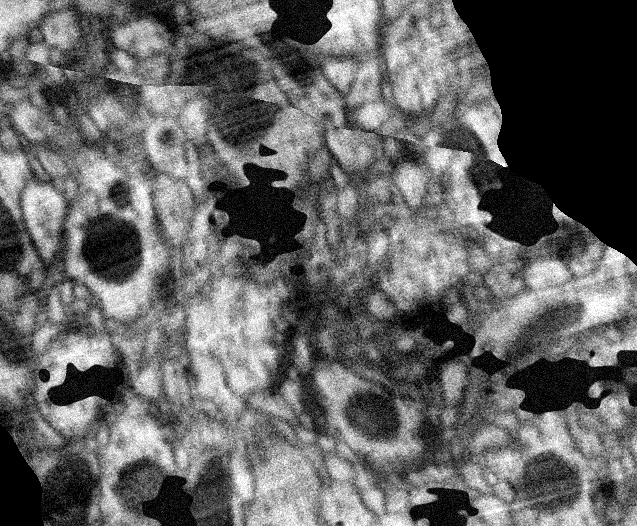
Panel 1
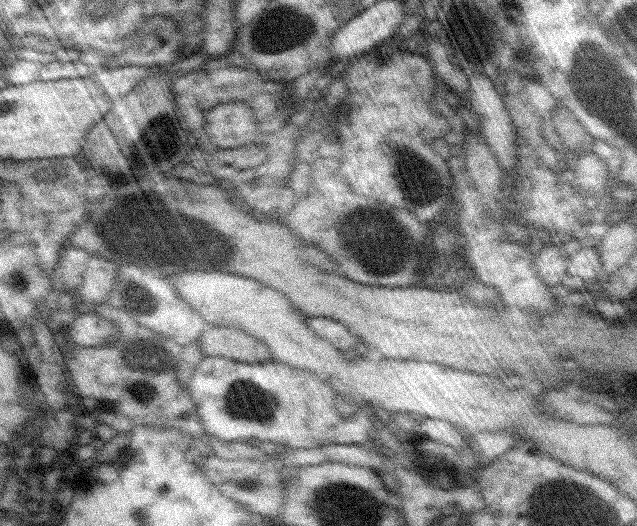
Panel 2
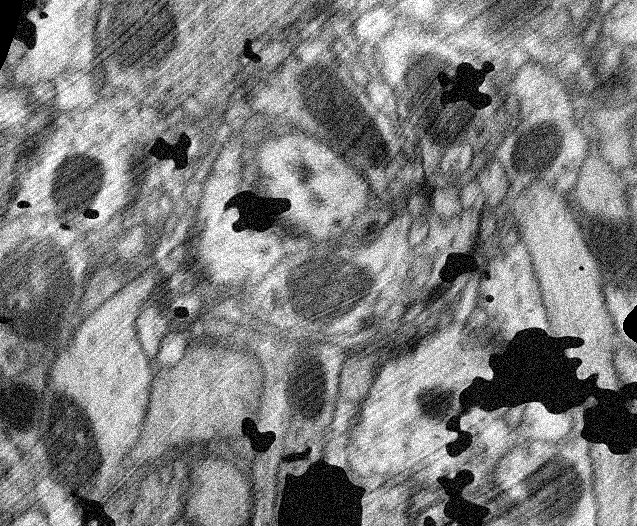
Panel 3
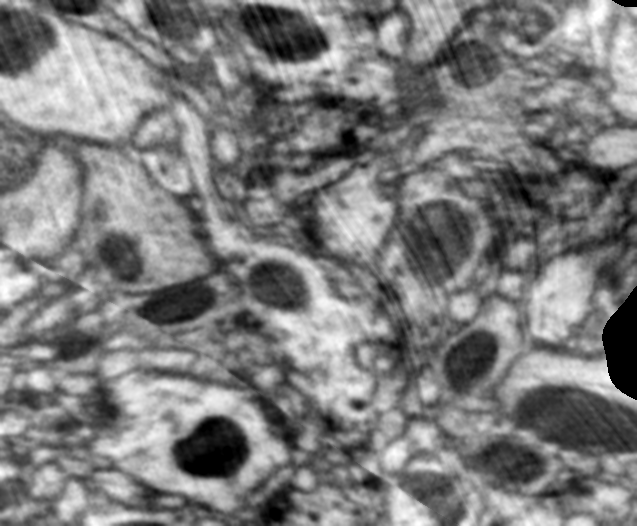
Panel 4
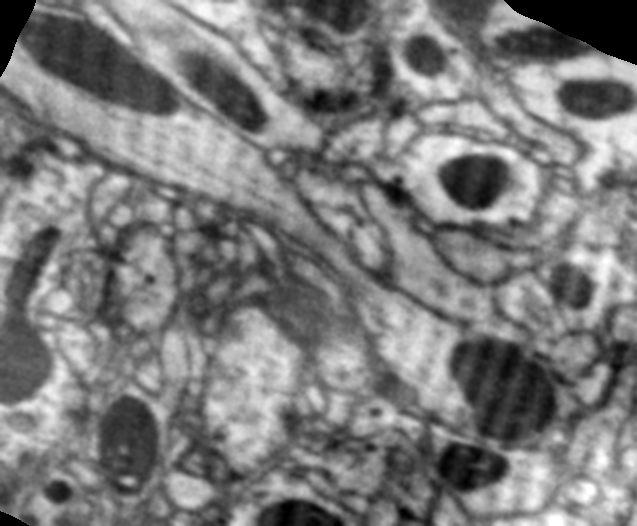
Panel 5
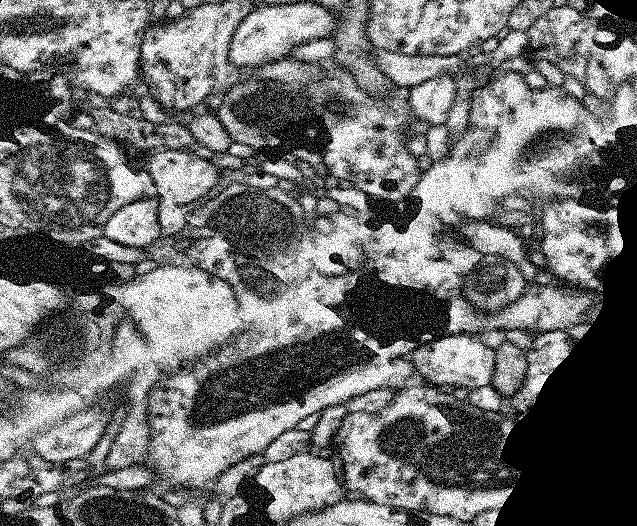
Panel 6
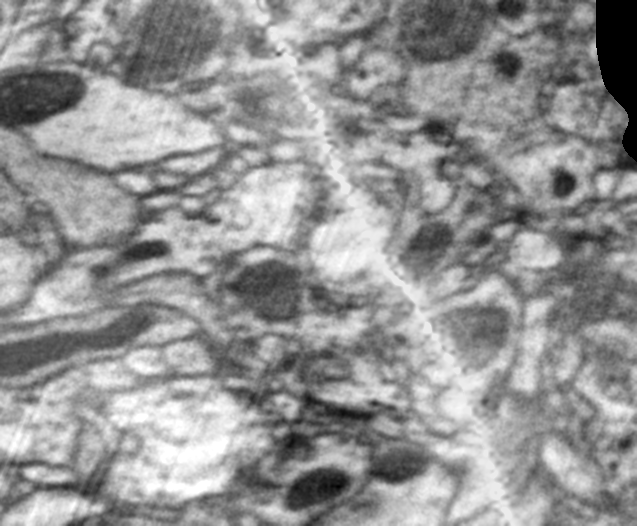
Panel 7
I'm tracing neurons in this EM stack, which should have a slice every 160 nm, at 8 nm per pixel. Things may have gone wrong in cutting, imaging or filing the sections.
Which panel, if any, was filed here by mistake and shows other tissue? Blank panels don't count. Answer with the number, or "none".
6

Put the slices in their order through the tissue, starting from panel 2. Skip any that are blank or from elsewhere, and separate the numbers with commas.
2, 5, 1, 4, 3, 7

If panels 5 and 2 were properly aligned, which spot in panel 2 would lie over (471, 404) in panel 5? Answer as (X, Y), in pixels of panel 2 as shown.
(178, 209)

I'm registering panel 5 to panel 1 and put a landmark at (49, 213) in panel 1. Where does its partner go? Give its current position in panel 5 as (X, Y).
(571, 153)

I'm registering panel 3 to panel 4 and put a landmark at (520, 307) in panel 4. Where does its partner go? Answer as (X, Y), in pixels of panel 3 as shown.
(388, 14)

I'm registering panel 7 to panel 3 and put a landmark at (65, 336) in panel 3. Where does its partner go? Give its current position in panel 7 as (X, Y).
(132, 89)

